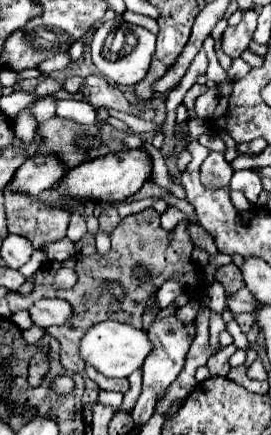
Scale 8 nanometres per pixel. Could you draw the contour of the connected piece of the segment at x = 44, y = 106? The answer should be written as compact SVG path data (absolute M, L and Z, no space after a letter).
M51 95L51 97L45 97L43 101L35 101L35 103L31 103L29 105L29 109L31 109L31 115L37 119L37 123L41 125L41 123L45 123L47 119L51 119L51 117L55 117L55 97Z

